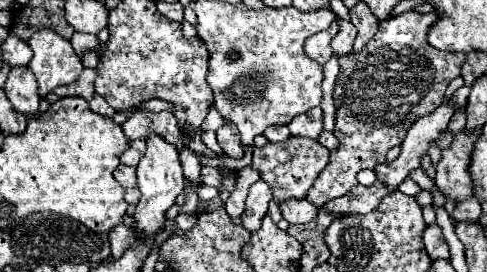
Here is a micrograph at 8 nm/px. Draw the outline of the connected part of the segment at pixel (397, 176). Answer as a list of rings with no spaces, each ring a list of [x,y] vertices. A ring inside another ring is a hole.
[[[462,86],[462,88],[458,88],[458,90],[452,94],[452,98],[450,98],[448,102],[442,102],[432,114],[418,118],[418,122],[414,122],[414,124],[410,126],[408,136],[406,136],[406,140],[402,142],[402,152],[400,152],[400,156],[398,156],[392,164],[378,164],[378,166],[374,168],[374,170],[376,170],[376,176],[378,176],[380,180],[384,180],[386,184],[390,184],[390,190],[396,190],[396,188],[400,186],[400,182],[402,182],[404,178],[408,178],[408,174],[410,174],[412,170],[416,170],[416,168],[422,166],[422,156],[426,156],[430,144],[436,142],[436,140],[440,138],[440,134],[446,132],[446,128],[448,128],[452,116],[454,116],[458,110],[462,110],[462,108],[466,106],[468,94],[470,94],[470,86]]]

